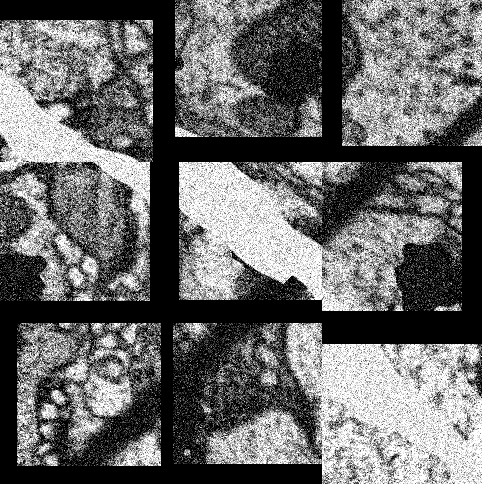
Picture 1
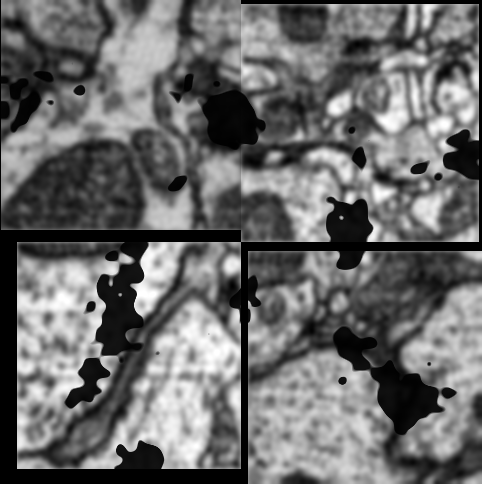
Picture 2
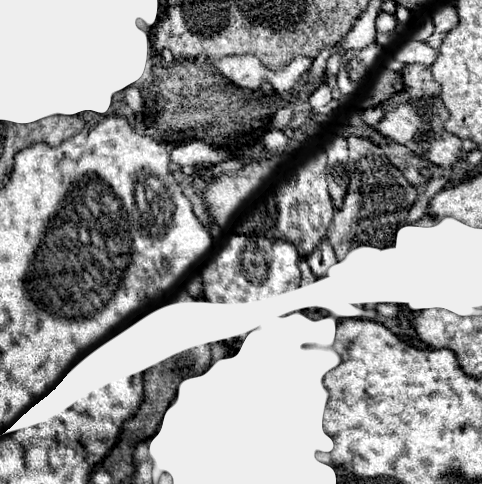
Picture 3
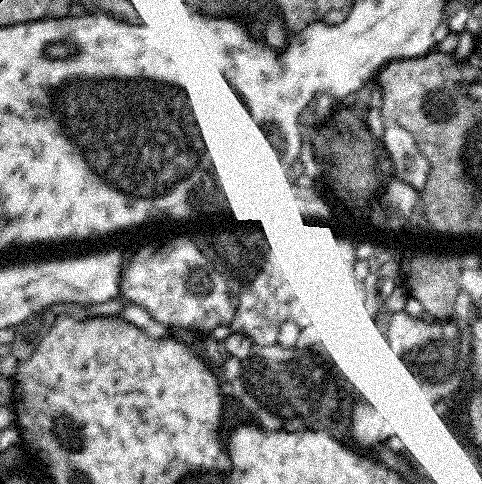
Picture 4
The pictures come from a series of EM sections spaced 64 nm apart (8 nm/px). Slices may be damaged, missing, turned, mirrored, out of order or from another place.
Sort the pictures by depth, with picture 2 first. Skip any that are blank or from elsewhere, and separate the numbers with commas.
2, 4, 3, 1

